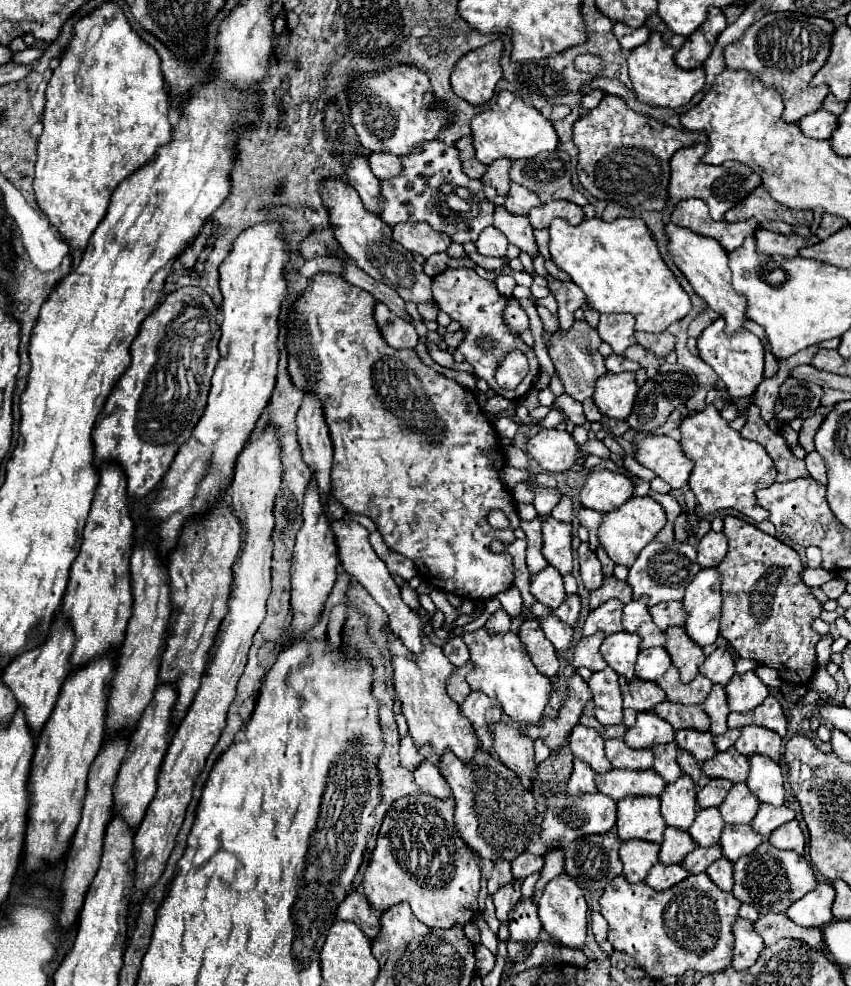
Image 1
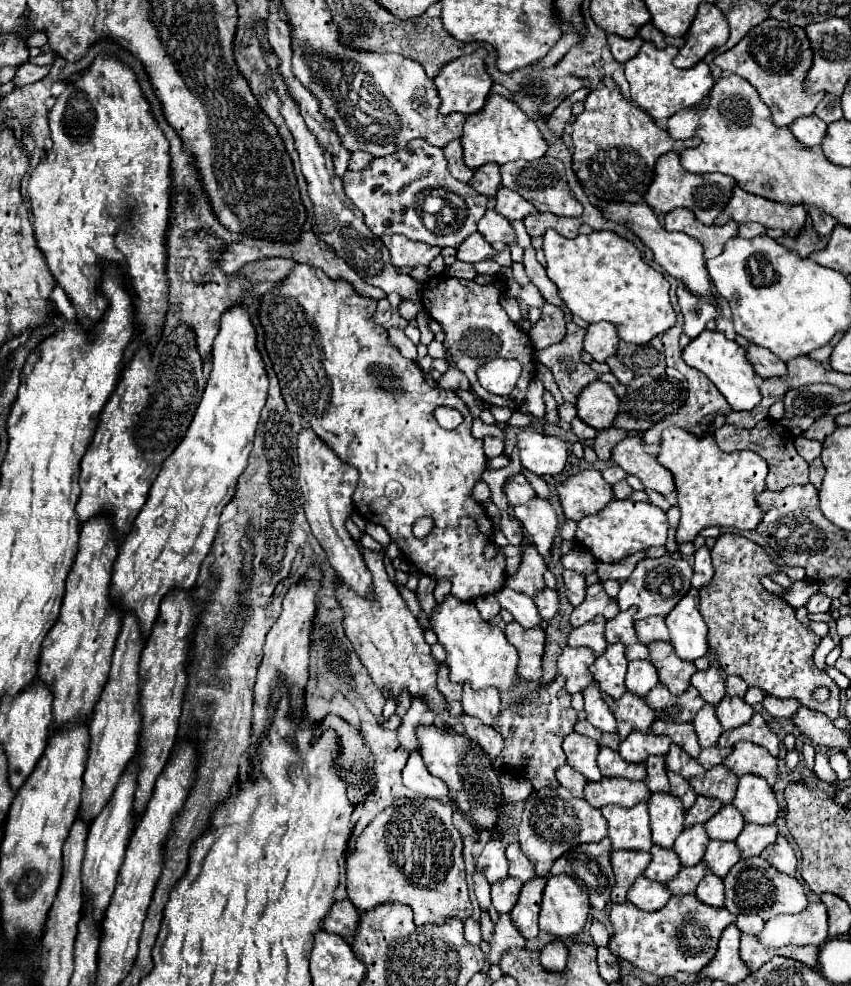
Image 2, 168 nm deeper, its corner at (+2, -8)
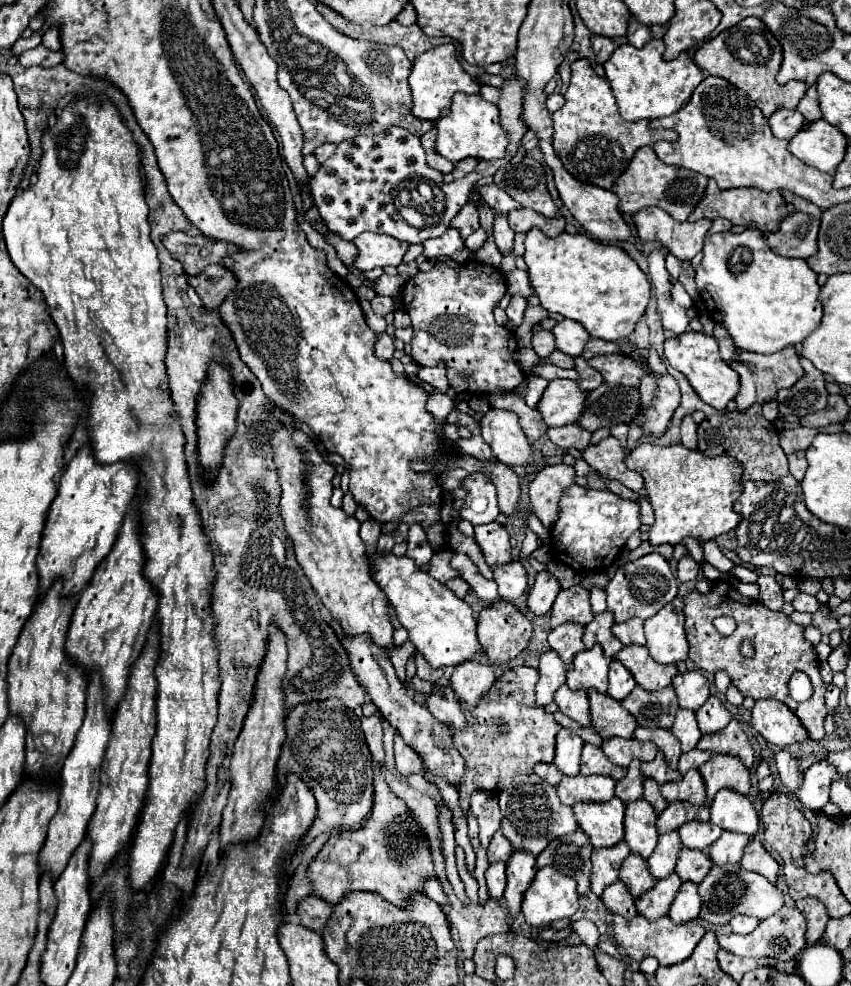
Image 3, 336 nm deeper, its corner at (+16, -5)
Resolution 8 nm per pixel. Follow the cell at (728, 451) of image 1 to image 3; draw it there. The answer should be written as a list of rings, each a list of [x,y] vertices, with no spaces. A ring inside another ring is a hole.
[[[642,443],[626,457],[626,465],[644,475],[648,499],[656,515],[656,521],[650,527],[652,545],[676,545],[686,535],[708,541],[738,527],[742,515],[736,513],[732,505],[744,489],[740,481],[744,467],[736,463],[734,457],[706,457],[702,451],[686,449],[682,443]]]

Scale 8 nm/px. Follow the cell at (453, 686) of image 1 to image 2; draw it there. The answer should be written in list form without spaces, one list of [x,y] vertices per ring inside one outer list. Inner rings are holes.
[[[444,664],[438,666],[438,682],[436,682],[436,686],[438,686],[438,690],[440,690],[440,694],[444,698],[452,698],[452,700],[460,700],[462,698],[462,686],[450,682],[448,668]]]

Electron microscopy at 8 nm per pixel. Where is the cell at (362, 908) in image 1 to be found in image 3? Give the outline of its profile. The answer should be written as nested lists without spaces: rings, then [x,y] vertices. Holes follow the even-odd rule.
[[[316,895],[306,897],[298,907],[298,915],[302,919],[302,925],[312,931],[318,931],[318,933],[326,927],[328,919],[332,917],[332,911],[334,911],[334,907]]]

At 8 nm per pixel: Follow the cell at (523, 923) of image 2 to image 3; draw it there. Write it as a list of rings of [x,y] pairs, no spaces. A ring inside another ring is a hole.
[[[514,851],[512,859],[506,865],[506,875],[508,875],[508,887],[504,891],[504,899],[510,917],[516,919],[520,913],[524,893],[536,875],[536,859],[526,851]]]

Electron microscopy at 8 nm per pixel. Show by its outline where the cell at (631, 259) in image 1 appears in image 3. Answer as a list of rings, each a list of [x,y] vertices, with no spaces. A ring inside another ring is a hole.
[[[530,229],[526,235],[526,253],[524,261],[528,265],[532,287],[540,299],[540,305],[550,313],[560,313],[566,319],[574,319],[586,327],[592,337],[604,341],[622,341],[626,339],[636,323],[644,317],[646,307],[650,303],[650,281],[646,273],[630,259],[618,245],[606,245],[588,237],[586,233],[562,233],[554,239],[546,237],[540,229]]]

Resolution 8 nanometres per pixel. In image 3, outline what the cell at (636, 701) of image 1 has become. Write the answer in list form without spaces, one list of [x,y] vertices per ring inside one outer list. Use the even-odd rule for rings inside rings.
[[[588,691],[588,699],[590,699],[592,725],[596,727],[596,731],[604,741],[608,737],[628,739],[634,735],[636,719],[628,711],[624,711],[620,701],[598,691]]]

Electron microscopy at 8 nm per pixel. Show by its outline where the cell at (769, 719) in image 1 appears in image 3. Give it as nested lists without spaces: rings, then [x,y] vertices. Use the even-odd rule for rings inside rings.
[[[732,719],[728,723],[728,727],[724,727],[722,731],[716,733],[708,733],[700,739],[698,749],[702,751],[712,751],[712,753],[734,753],[740,755],[744,759],[744,763],[748,763],[748,767],[752,767],[754,763],[754,749],[750,745],[748,735],[742,731],[740,723],[736,719]]]

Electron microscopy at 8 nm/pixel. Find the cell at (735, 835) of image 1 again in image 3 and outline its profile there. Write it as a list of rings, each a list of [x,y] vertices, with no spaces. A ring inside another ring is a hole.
[[[682,849],[678,863],[676,863],[676,873],[680,875],[682,881],[694,881],[700,883],[712,867],[712,859],[704,851],[696,849]]]

